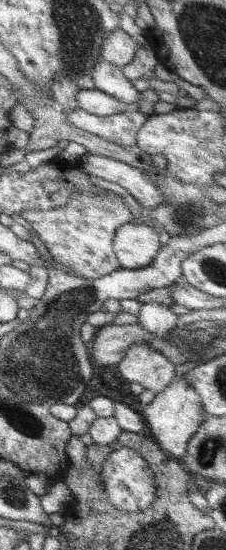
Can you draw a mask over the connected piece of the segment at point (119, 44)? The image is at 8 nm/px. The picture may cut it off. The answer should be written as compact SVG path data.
M116 29L104 37L104 43L100 49L100 59L122 69L124 65L128 65L134 59L138 49L140 49L140 45L136 41L132 41L124 31Z

